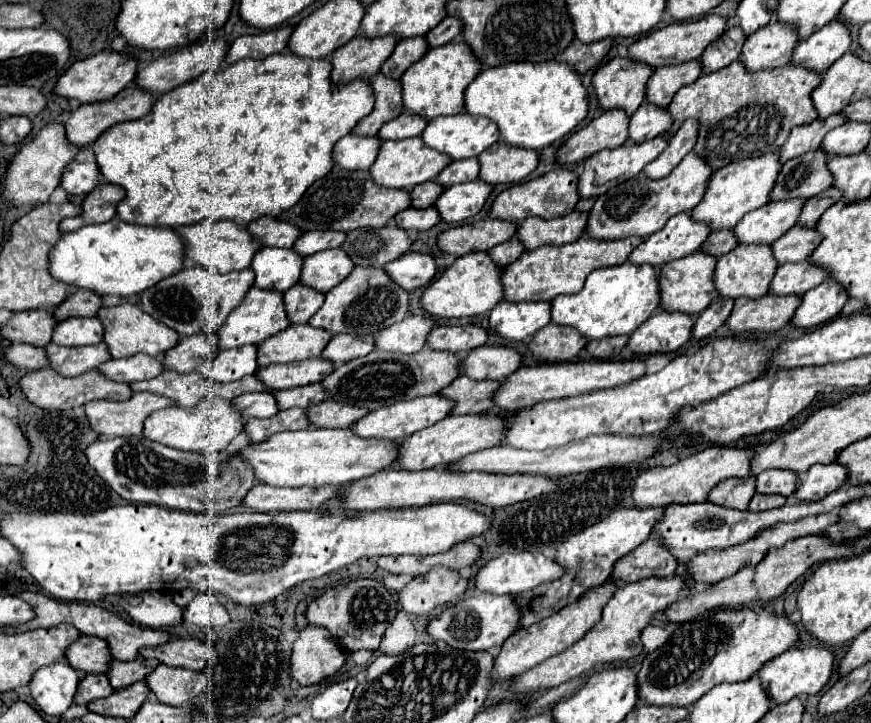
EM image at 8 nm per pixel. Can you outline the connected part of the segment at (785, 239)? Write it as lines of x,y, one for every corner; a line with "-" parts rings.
795,224
787,234
783,234
779,240
775,240
771,244
773,256
775,256
777,264
807,260
809,254
817,248
819,240
821,240
821,236
815,230
807,230
807,228
801,228
799,224

